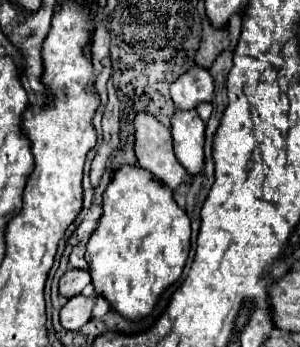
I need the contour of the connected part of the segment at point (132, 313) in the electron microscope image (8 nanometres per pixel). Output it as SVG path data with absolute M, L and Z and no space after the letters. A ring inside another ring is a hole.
M122 166L104 192L104 214L98 230L92 234L86 248L88 272L92 276L94 292L108 300L110 308L126 320L142 320L152 314L162 292L180 280L190 252L190 218L178 208L172 190L162 186L148 170L140 166Z

